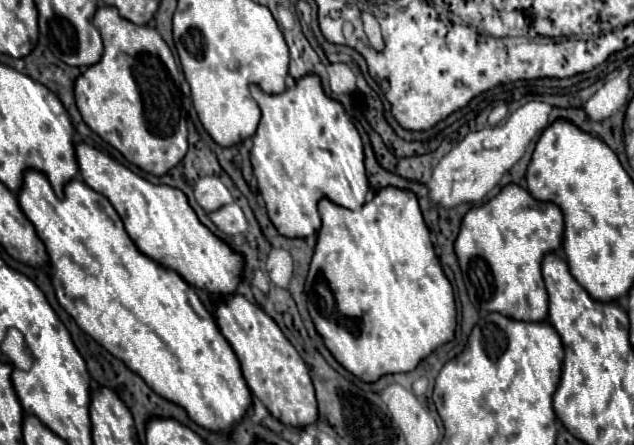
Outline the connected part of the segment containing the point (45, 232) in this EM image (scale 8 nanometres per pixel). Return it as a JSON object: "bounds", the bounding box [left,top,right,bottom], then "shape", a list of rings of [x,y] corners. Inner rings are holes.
{"bounds":[17,169,253,429],"shape":[[[35,169],[23,173],[23,185],[17,193],[21,211],[33,223],[37,237],[47,249],[51,283],[59,305],[87,335],[111,355],[119,357],[131,371],[139,373],[155,393],[183,405],[195,423],[205,429],[227,429],[227,425],[235,425],[235,421],[247,413],[253,395],[241,375],[231,345],[217,329],[213,315],[203,305],[197,291],[179,273],[139,251],[107,197],[79,179],[71,179],[63,187],[63,193],[63,199],[59,199],[45,173]]]}

